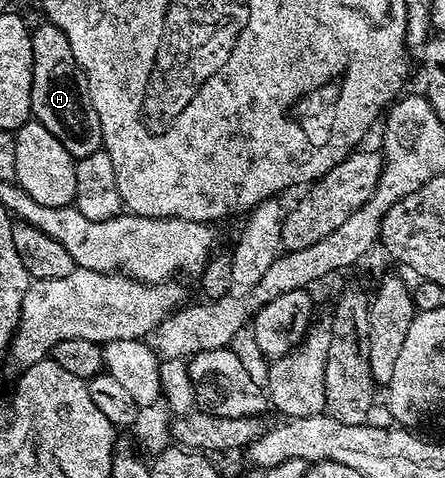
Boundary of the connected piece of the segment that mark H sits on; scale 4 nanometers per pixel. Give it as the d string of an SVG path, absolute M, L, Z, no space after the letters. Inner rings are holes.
M47 21L41 23L41 27L31 28L32 115L35 122L46 125L46 129L66 145L66 153L80 160L103 148L98 113L94 113L84 70L76 63L74 49L70 49L70 41L66 41L66 33L62 33L58 25Z

